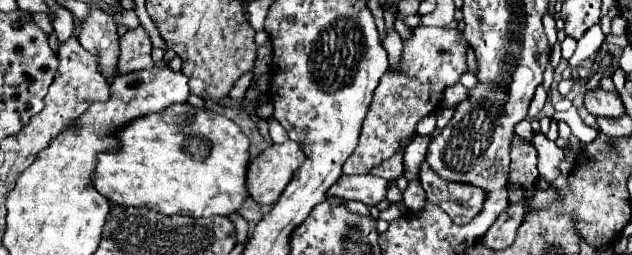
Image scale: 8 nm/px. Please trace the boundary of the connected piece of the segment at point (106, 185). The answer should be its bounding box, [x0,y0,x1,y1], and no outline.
[91,103,249,217]

